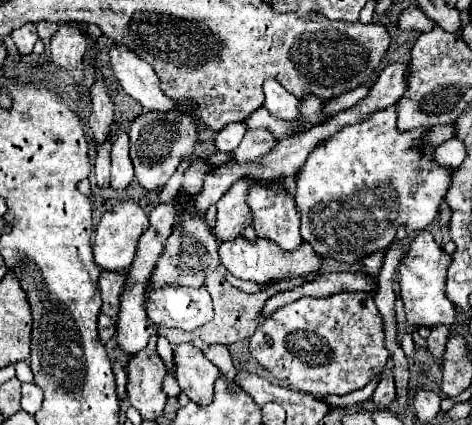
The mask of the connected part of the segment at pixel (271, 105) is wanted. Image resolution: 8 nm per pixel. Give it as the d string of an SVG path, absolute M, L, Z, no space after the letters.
M276 80L264 82L264 108L272 116L280 116L280 120L296 120L300 110L300 98L290 94L286 88L282 88Z

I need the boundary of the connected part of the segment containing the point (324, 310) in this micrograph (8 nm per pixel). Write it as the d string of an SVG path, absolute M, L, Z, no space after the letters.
M342 292L326 298L300 298L272 316L268 316L250 338L250 354L272 376L288 384L292 390L308 392L316 398L326 394L350 394L372 382L388 364L388 350L384 346L382 316L374 304L372 292Z

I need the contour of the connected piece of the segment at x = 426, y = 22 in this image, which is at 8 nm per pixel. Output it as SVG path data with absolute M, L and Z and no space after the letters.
M408 6L400 12L398 16L398 24L402 30L418 30L418 32L428 32L434 28L434 20L430 20L428 16L424 16L424 12L420 8Z

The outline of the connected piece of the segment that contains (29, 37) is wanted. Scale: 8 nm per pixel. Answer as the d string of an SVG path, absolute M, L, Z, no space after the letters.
M24 24L22 28L16 28L16 30L12 32L12 38L14 38L14 42L16 42L18 52L20 52L22 56L26 56L26 54L32 52L32 46L34 46L36 40L38 40L36 26L34 26L34 24Z

